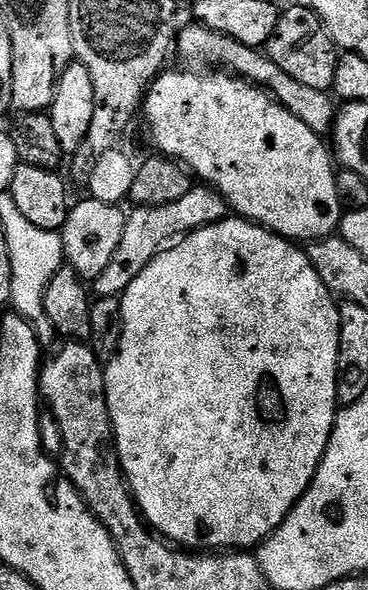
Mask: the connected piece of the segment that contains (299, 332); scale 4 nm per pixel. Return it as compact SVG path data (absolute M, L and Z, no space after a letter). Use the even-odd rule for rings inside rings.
M238 215L228 216L225 221L218 221L207 225L203 229L197 229L188 233L178 243L164 248L155 254L155 258L129 283L129 287L121 294L123 302L123 334L119 340L119 348L106 362L103 378L105 379L105 391L107 392L107 406L111 416L111 426L115 432L115 449L119 453L119 462L123 468L123 475L135 498L136 506L143 515L144 521L154 529L158 536L182 547L187 551L251 551L263 544L269 534L274 533L276 527L293 511L296 503L305 495L307 488L313 483L315 472L319 470L321 459L327 450L327 444L331 438L331 432L335 426L337 412L337 371L339 370L339 305L330 289L321 283L321 275L313 271L313 263L309 263L306 252L296 242L279 236L254 221L248 221Z

